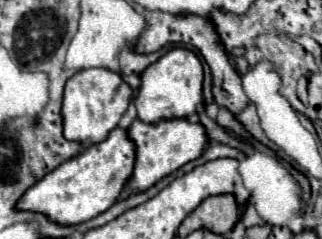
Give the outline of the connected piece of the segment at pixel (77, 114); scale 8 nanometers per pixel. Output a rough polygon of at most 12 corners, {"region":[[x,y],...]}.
{"region":[[78,71],[64,87],[64,137],[104,141],[132,89],[118,73]]}

